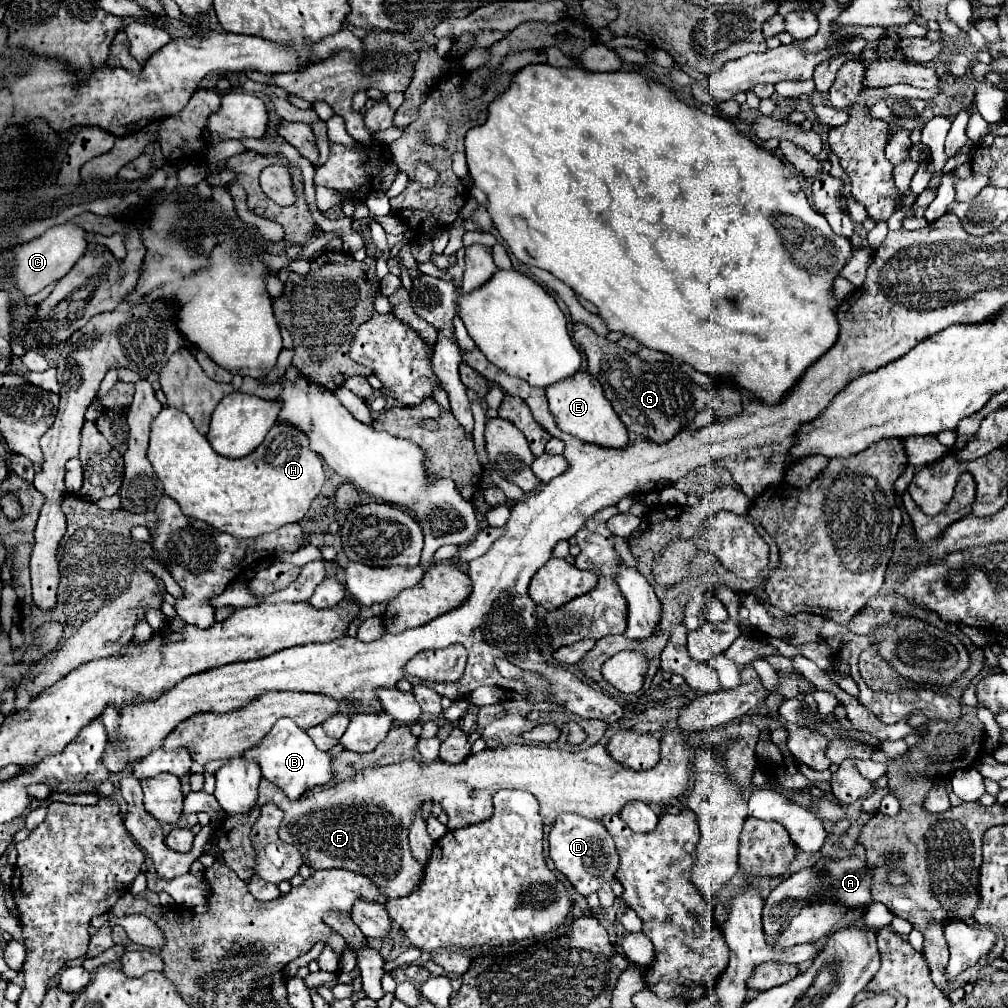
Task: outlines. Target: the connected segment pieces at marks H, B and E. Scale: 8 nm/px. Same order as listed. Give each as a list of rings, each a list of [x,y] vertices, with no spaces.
[[[163,408],[159,416],[151,422],[151,440],[147,458],[157,474],[157,478],[163,482],[165,494],[173,498],[181,512],[203,520],[217,530],[223,530],[237,538],[255,538],[267,532],[273,532],[285,524],[301,522],[307,514],[313,498],[319,494],[323,486],[323,466],[319,456],[309,448],[309,438],[299,428],[277,422],[265,436],[265,440],[245,458],[225,458],[217,454],[207,438],[197,432],[197,428],[191,424],[189,416],[179,412],[177,408]]]
[[[291,718],[279,720],[257,746],[245,752],[245,756],[249,760],[255,760],[261,766],[263,778],[271,780],[277,788],[281,788],[289,800],[297,800],[309,788],[329,784],[335,776],[331,754],[319,750],[309,738],[309,734],[299,728]]]
[[[577,372],[571,380],[553,384],[551,388],[547,388],[547,400],[549,412],[555,418],[559,430],[601,448],[627,448],[629,438],[625,426],[615,416],[615,410],[603,396],[603,388],[599,388],[599,382],[589,372]]]

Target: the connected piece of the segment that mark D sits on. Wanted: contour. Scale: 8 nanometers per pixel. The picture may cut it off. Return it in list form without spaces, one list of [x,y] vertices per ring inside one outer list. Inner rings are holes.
[[[561,814],[549,832],[549,854],[555,868],[565,874],[581,896],[589,896],[599,890],[603,880],[615,878],[619,866],[615,844],[599,820],[589,820],[579,814]]]

